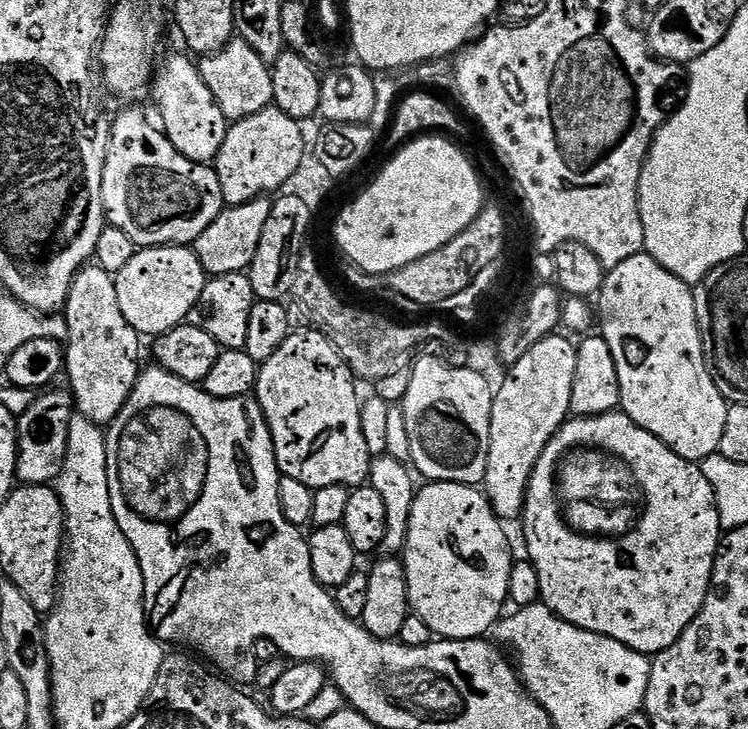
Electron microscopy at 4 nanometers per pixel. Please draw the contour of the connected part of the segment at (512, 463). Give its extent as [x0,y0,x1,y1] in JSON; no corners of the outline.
[483,334,576,522]

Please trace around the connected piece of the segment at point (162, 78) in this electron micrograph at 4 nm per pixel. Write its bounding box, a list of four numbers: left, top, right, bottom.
[154,55,230,165]

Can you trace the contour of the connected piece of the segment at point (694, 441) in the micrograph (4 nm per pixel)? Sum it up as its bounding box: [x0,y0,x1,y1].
[598,254,730,462]

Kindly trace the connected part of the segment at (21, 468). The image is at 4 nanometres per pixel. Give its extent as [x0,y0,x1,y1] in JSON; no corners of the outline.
[16,391,74,485]

